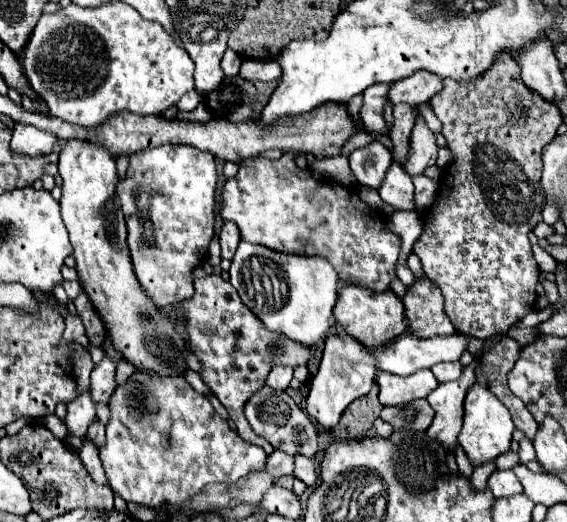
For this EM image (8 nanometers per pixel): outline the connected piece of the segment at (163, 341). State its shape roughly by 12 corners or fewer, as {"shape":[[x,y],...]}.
{"shape":[[67,140],[61,216],[79,282],[137,370],[187,342],[133,272],[115,158]]}

